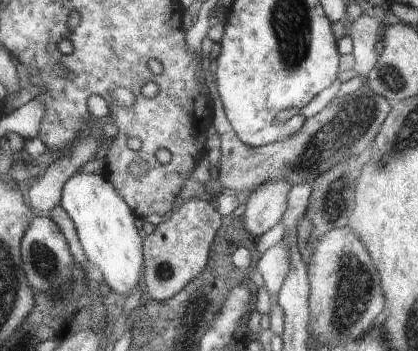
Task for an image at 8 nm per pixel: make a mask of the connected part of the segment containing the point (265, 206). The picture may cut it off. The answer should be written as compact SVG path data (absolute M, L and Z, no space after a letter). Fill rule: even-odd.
M271 179L251 192L239 213L249 240L259 238L281 220L287 208L289 191L288 182Z

